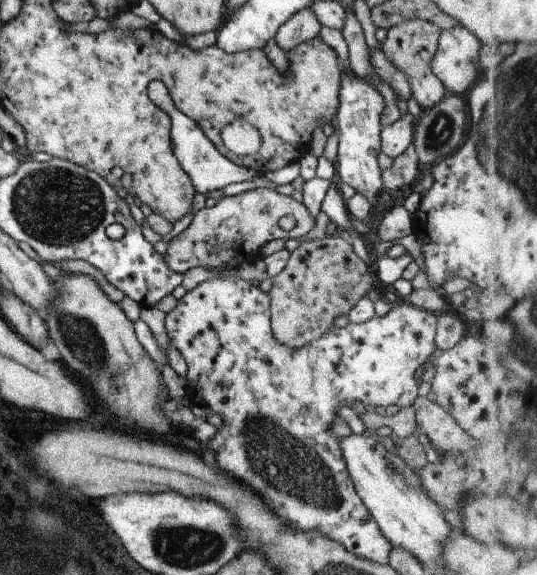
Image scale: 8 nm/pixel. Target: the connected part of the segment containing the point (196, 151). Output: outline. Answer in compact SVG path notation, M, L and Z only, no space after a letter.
M151 81L148 85L148 96L151 102L166 111L171 118L171 145L174 156L177 158L180 166L190 177L195 191L200 194L208 194L214 190L222 190L228 184L236 182L246 182L258 177L257 171L244 168L228 160L216 147L210 142L210 139L204 134L204 131L197 125L195 120L180 112L171 99L169 90L162 81Z

